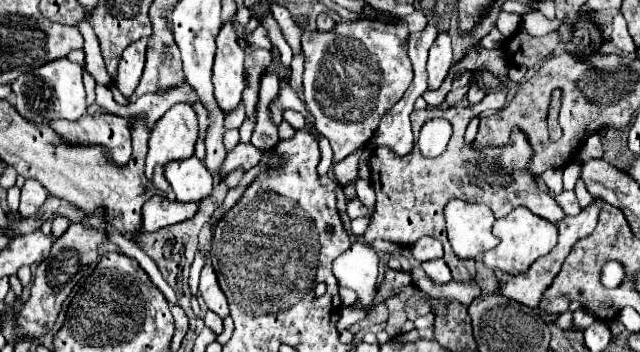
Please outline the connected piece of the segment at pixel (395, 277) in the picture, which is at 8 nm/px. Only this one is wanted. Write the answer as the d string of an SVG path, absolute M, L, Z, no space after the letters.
M387 269L385 271L385 279L381 285L377 285L377 297L373 299L373 309L379 305L379 303L385 303L387 299L395 297L403 287L411 285L411 277L409 273L405 271L393 271L393 269Z

